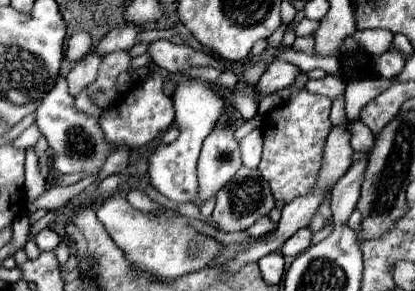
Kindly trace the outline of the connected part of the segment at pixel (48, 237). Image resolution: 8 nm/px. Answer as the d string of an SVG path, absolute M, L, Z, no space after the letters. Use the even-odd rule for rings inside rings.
M43 229L41 233L35 235L35 243L41 251L53 251L59 245L61 237L53 229Z

